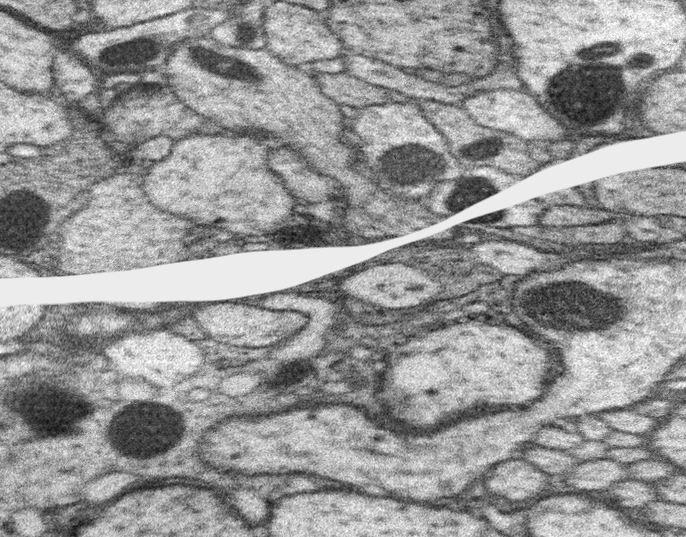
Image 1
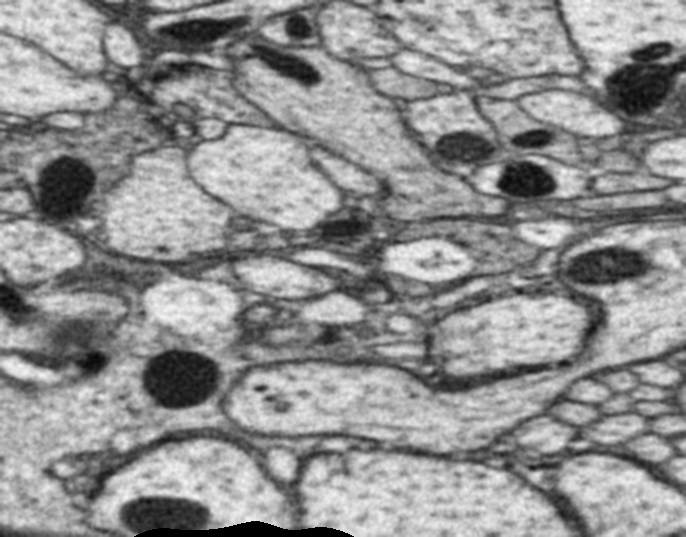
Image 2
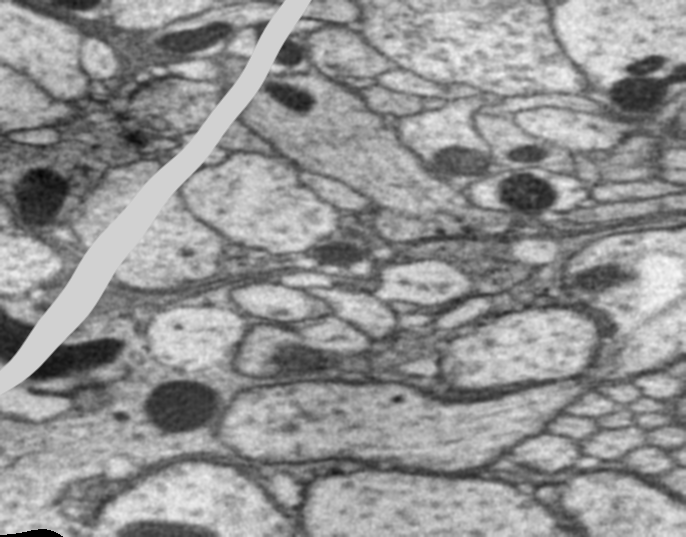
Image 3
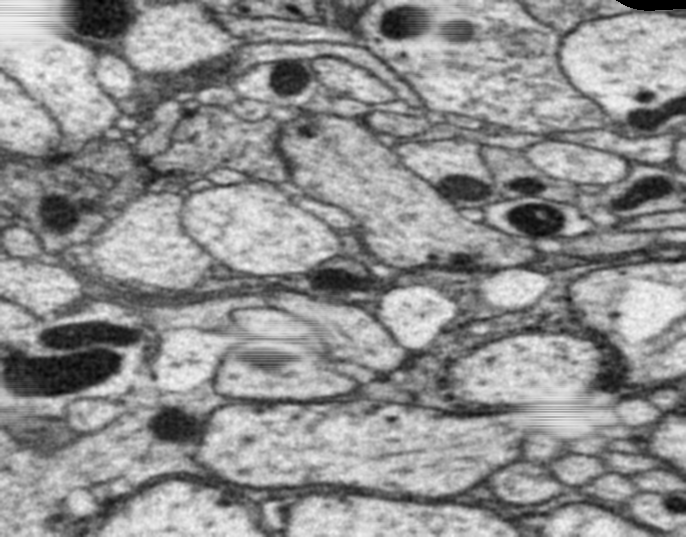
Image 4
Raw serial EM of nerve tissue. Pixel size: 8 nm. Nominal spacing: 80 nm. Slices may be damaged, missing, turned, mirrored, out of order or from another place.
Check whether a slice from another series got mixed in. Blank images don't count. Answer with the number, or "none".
none

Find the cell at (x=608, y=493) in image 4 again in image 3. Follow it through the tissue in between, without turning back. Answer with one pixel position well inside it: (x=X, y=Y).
(x=647, y=461)

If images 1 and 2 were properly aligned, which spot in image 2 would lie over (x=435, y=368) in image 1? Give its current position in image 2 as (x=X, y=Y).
(x=476, y=343)

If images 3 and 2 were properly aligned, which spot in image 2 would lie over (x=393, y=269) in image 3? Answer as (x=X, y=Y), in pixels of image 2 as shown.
(x=393, y=247)

